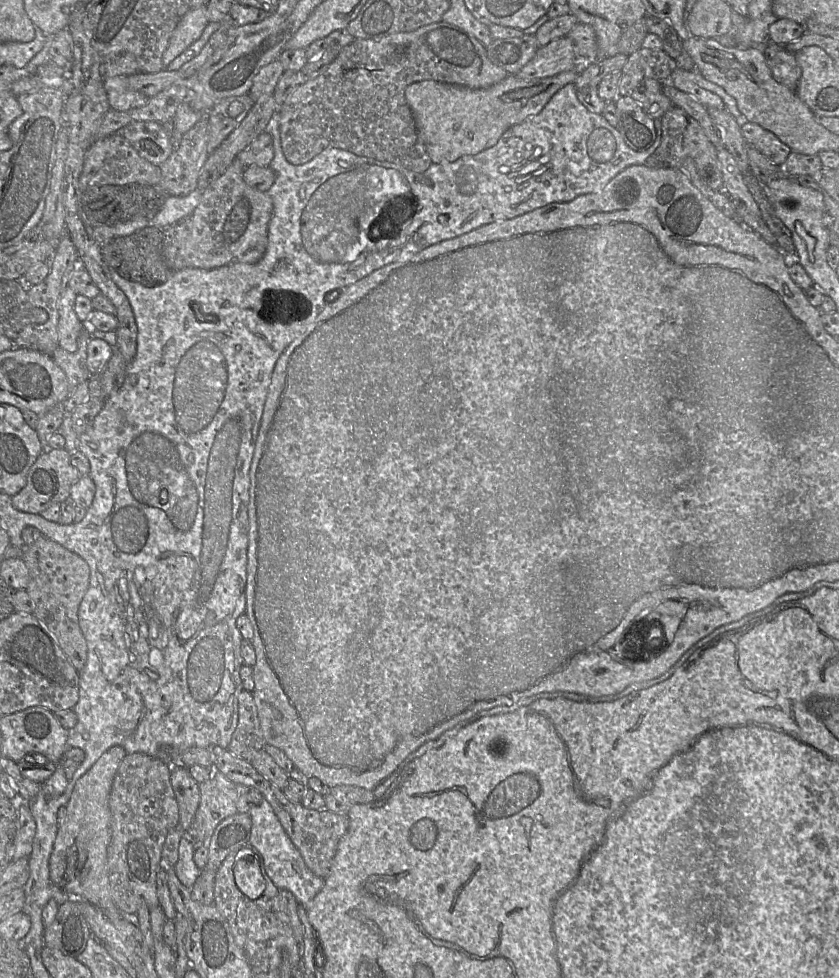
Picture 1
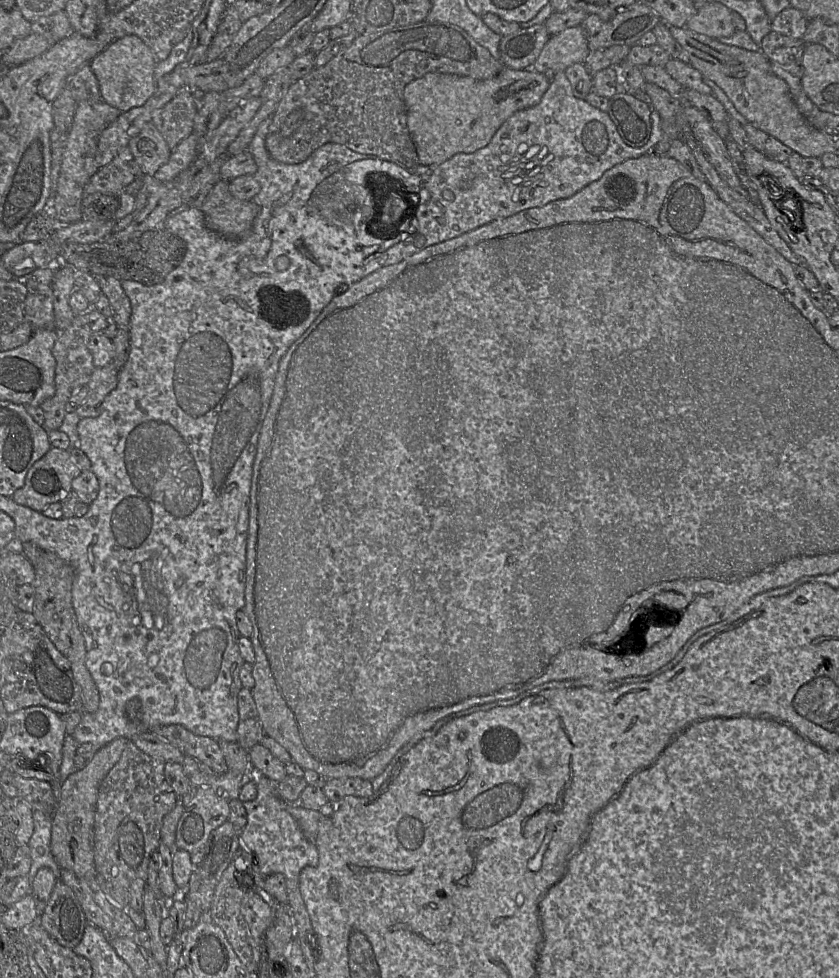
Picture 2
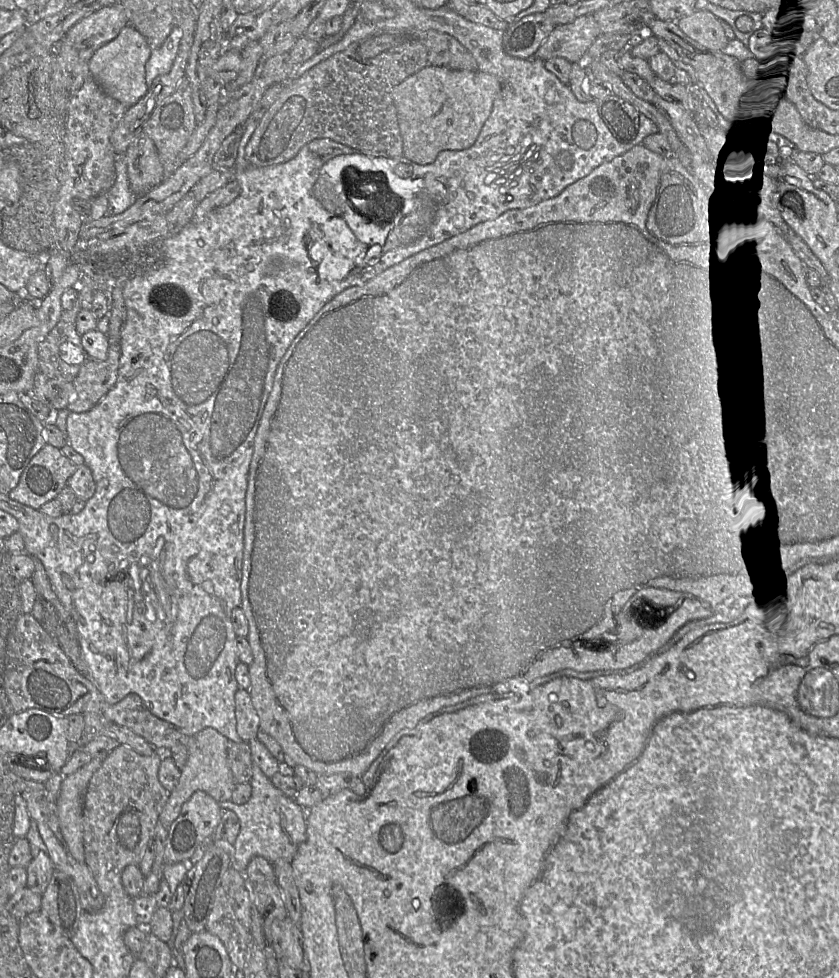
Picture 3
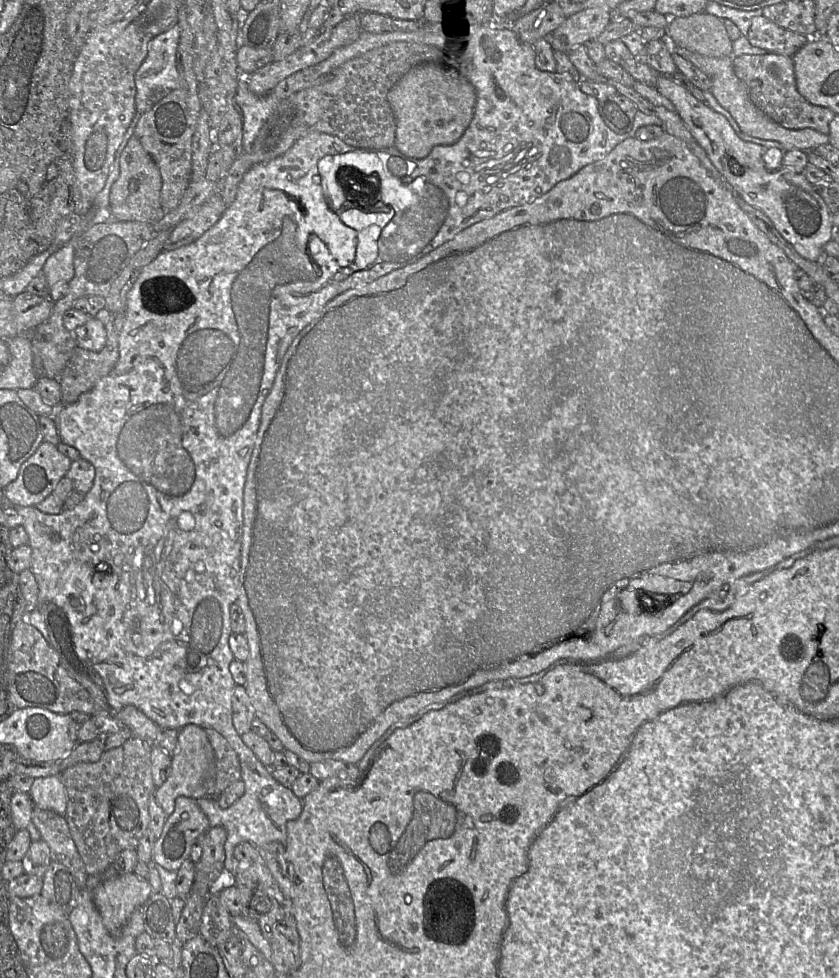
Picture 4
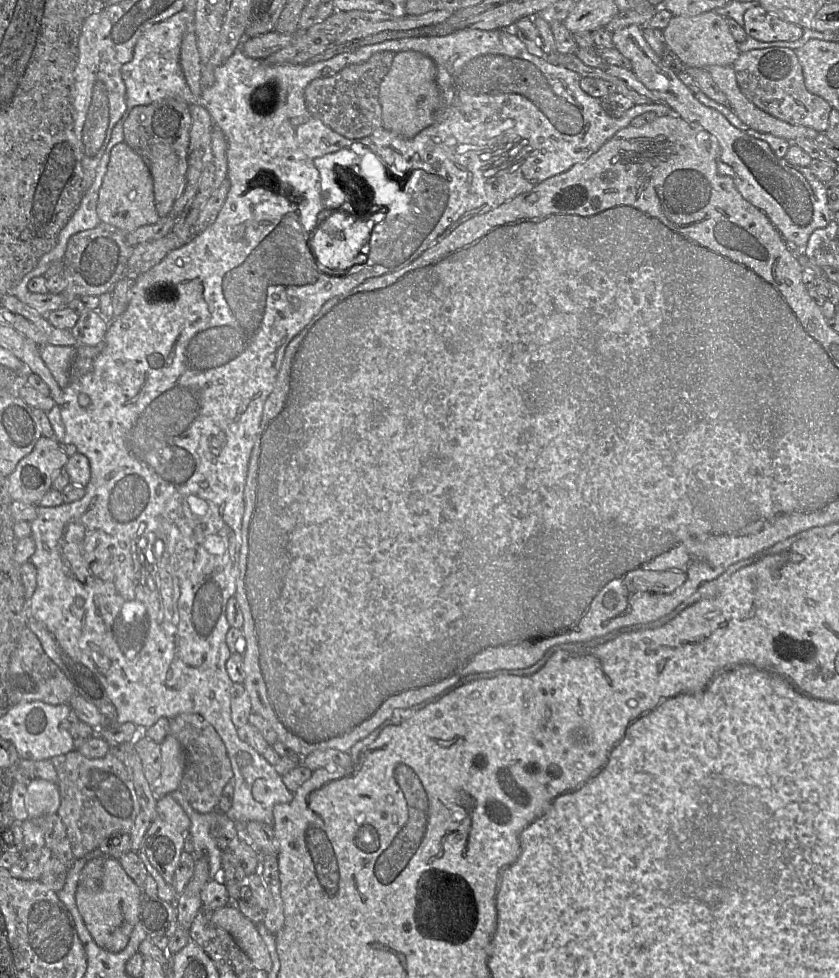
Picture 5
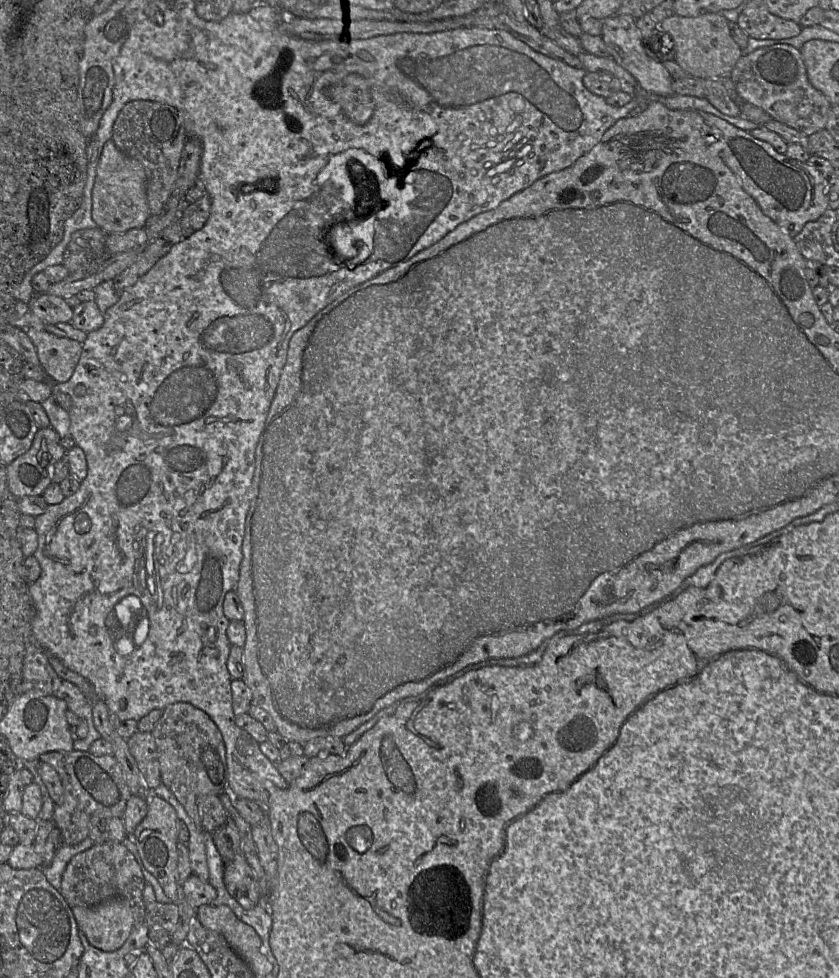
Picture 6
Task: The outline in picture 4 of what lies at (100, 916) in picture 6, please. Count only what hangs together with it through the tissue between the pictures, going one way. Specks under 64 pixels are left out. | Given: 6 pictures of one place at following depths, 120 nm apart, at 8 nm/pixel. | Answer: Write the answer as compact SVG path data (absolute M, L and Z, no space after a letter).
M125 873L107 878L90 891L105 928L112 936L119 936L134 910L148 899L152 887L147 879Z

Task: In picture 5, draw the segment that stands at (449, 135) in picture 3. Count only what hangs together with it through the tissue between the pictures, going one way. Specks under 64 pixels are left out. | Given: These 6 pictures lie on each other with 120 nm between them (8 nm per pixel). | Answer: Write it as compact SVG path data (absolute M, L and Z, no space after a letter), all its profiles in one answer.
M412 50L396 53L392 66L380 85L383 128L410 139L430 126L440 107L436 75L436 64L429 56Z

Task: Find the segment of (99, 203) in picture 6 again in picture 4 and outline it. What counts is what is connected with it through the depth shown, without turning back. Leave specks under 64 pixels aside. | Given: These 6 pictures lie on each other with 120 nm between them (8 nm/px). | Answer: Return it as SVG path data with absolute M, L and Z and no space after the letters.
M132 136L120 156L120 173L111 187L110 209L112 217L121 222L154 224L163 215L161 207L162 178L160 171L140 141Z

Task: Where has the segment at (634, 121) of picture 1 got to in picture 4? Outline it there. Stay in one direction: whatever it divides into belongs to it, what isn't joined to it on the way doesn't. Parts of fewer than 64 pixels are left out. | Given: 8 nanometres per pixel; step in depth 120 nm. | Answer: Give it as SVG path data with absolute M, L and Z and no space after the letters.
M616 94L598 99L599 113L605 124L617 134L625 134L632 129L637 106L628 98Z

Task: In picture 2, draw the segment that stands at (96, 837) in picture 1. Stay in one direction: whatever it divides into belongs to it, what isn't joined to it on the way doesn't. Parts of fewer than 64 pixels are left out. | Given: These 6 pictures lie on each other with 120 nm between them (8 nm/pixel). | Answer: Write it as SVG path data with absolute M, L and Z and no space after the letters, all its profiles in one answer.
M118 738L100 748L82 769L70 774L58 787L58 802L52 816L50 850L61 869L72 871L77 877L95 879L94 823L99 788L109 771L119 761L129 740Z

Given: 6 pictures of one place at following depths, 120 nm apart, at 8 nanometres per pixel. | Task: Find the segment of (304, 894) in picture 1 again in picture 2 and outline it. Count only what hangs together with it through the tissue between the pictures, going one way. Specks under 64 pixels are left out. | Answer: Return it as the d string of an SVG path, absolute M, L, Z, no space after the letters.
M263 775L256 776L256 785L257 785L256 799L249 802L242 802L247 812L247 824L242 829L241 836L240 836L240 850L238 850L235 853L235 858L238 856L242 856L244 851L247 851L253 857L253 869L258 873L262 874L263 876L269 876L275 873L280 873L280 874L283 874L286 879L299 880L299 875L303 868L307 866L316 866L318 864L318 850L316 845L314 845L309 840L307 840L302 830L300 829L299 825L297 824L296 820L291 816L291 814L285 808L285 804L299 804L299 803L284 803L284 801L279 797L277 793L276 783L279 783L279 782L273 782L269 778Z

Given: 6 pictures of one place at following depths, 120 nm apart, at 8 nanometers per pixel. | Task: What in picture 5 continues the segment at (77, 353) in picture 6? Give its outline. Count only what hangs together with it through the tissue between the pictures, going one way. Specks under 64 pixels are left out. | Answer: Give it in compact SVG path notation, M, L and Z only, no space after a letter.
M40 345L40 356L61 389L70 383L69 369L76 354L76 347Z

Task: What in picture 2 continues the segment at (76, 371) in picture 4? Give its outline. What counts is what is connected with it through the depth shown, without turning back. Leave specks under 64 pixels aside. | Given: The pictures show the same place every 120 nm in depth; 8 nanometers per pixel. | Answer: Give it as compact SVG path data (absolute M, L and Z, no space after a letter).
M113 364L95 367L87 384L87 397L74 411L80 418L99 415L105 397L117 386L119 371Z

